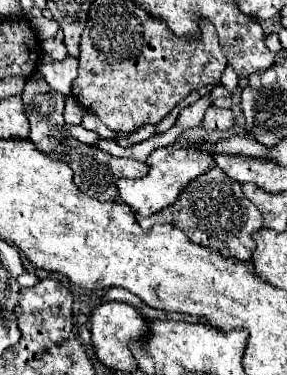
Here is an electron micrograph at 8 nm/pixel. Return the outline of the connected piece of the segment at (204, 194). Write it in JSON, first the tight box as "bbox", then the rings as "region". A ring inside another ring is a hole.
{"bbox":[137,167,263,261],"region":[[[217,167],[191,181],[183,189],[177,205],[163,209],[149,219],[137,217],[137,221],[141,229],[151,229],[155,223],[171,223],[187,233],[193,243],[215,249],[223,257],[233,257],[237,261],[249,261],[253,253],[251,233],[263,227],[261,213],[257,213],[253,203],[245,199],[245,195],[241,193],[241,185],[237,181],[229,181],[229,177],[225,177],[225,173],[221,173],[221,169]]]}

